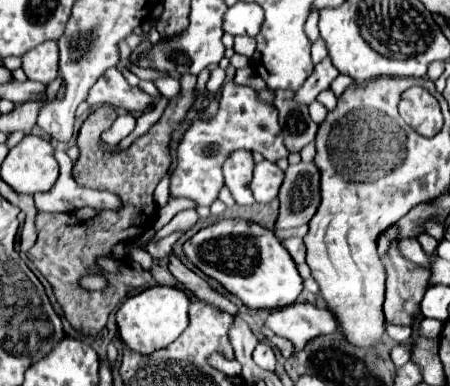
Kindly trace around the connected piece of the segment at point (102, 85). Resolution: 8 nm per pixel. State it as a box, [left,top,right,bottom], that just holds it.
[85,68,157,112]

